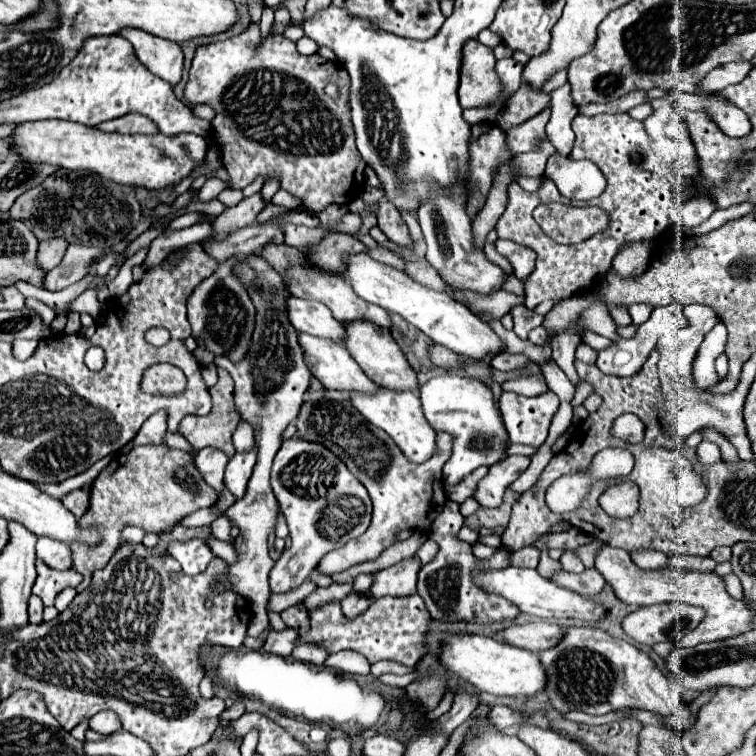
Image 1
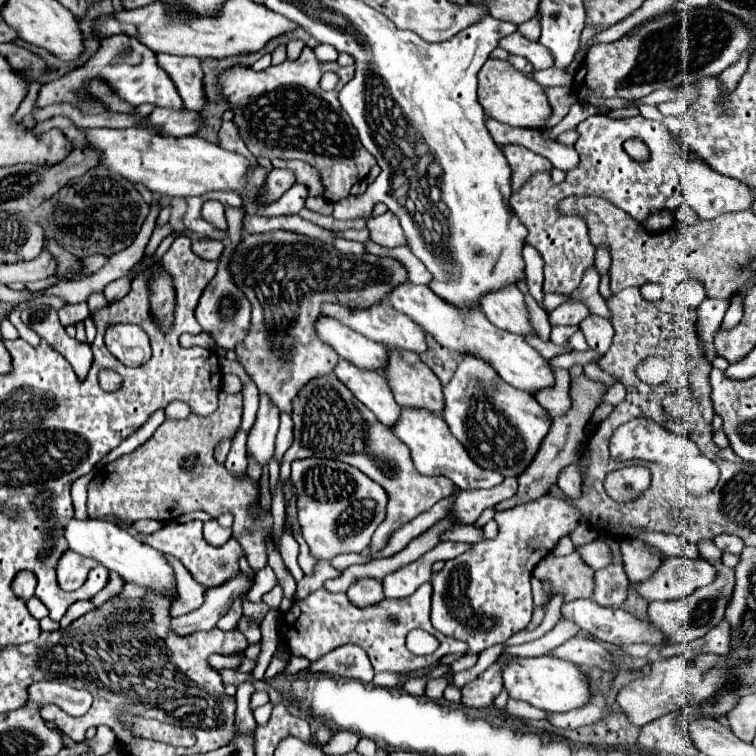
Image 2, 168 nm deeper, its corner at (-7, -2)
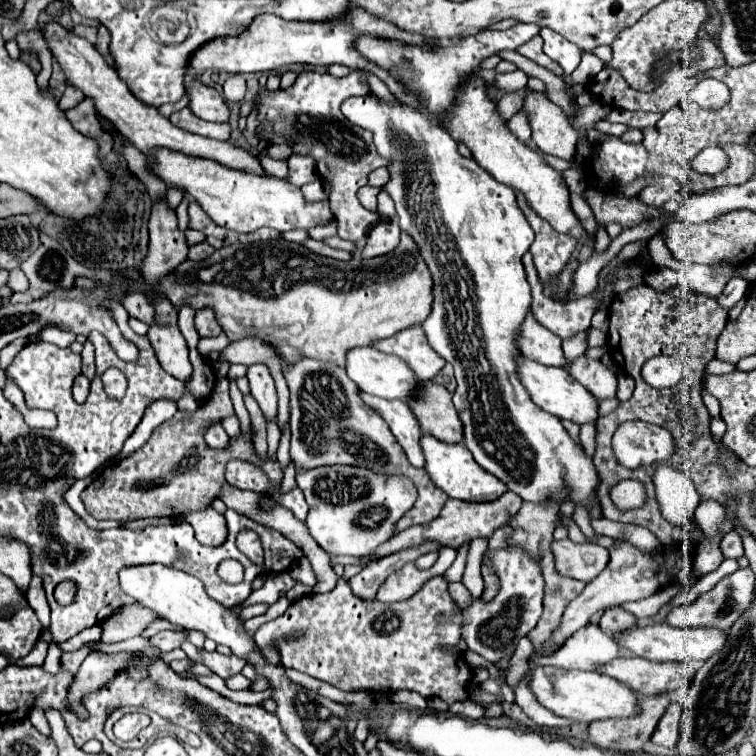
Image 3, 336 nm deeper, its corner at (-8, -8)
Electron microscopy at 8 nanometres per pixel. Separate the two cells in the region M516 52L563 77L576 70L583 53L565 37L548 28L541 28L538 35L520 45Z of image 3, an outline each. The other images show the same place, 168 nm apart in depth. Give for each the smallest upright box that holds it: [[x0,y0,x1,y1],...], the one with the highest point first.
[[539,28,583,76],[516,34,564,77]]

